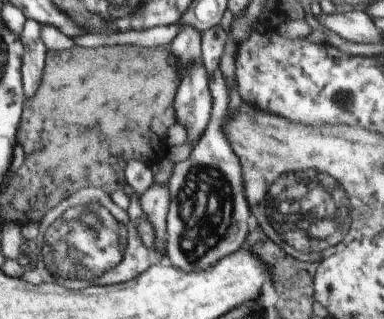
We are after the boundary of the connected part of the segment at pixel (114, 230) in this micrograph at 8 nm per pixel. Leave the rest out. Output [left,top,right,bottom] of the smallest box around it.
[21,187,149,289]

